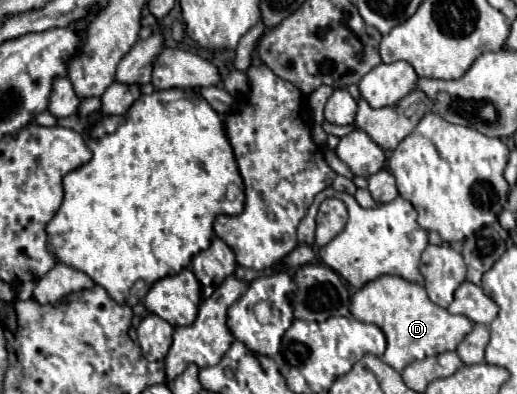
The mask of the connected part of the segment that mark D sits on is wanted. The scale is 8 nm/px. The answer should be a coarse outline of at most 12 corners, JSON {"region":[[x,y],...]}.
{"region":[[380,276],[352,296],[356,320],[376,324],[382,362],[456,350],[472,328],[424,286]]}

